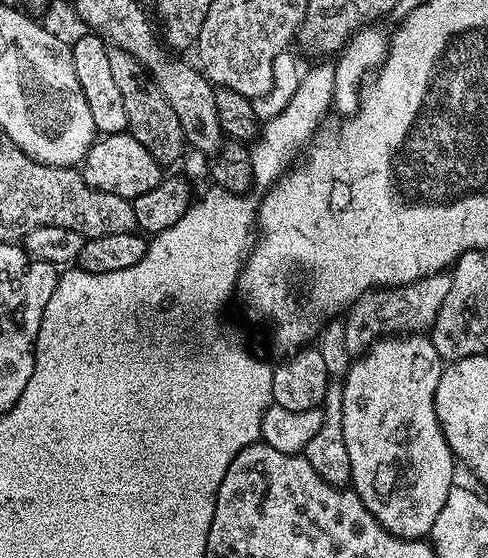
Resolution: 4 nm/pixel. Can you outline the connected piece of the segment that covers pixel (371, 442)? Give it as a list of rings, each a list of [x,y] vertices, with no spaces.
[[[407,333],[401,337],[383,337],[377,340],[365,355],[353,360],[350,371],[347,372],[342,383],[344,442],[348,445],[348,458],[351,462],[352,489],[360,497],[360,501],[366,506],[368,513],[372,513],[372,517],[376,517],[376,521],[380,521],[380,525],[384,529],[388,529],[388,533],[401,539],[425,540],[429,536],[432,525],[436,525],[436,517],[440,513],[440,509],[444,509],[444,501],[448,501],[451,487],[456,483],[456,479],[454,479],[456,460],[454,454],[450,452],[449,445],[446,444],[442,426],[436,417],[436,405],[434,404],[436,385],[442,376],[443,366],[444,360],[438,356],[433,341],[425,334]]]

